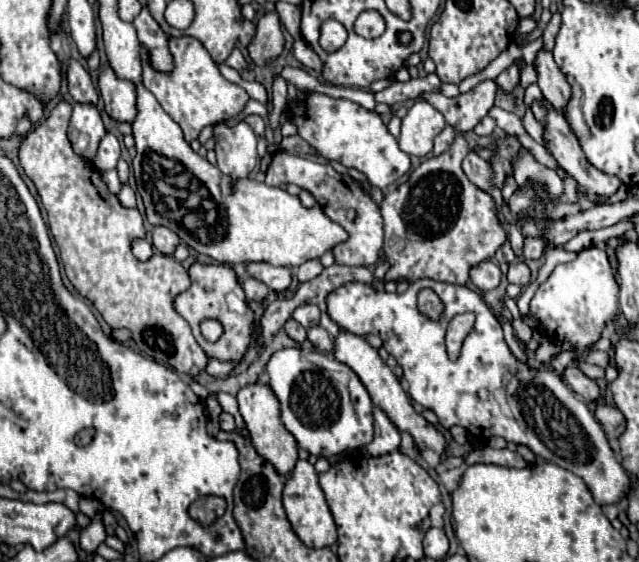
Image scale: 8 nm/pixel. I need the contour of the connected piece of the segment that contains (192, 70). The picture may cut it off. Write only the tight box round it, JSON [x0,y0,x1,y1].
[141,37,249,143]

